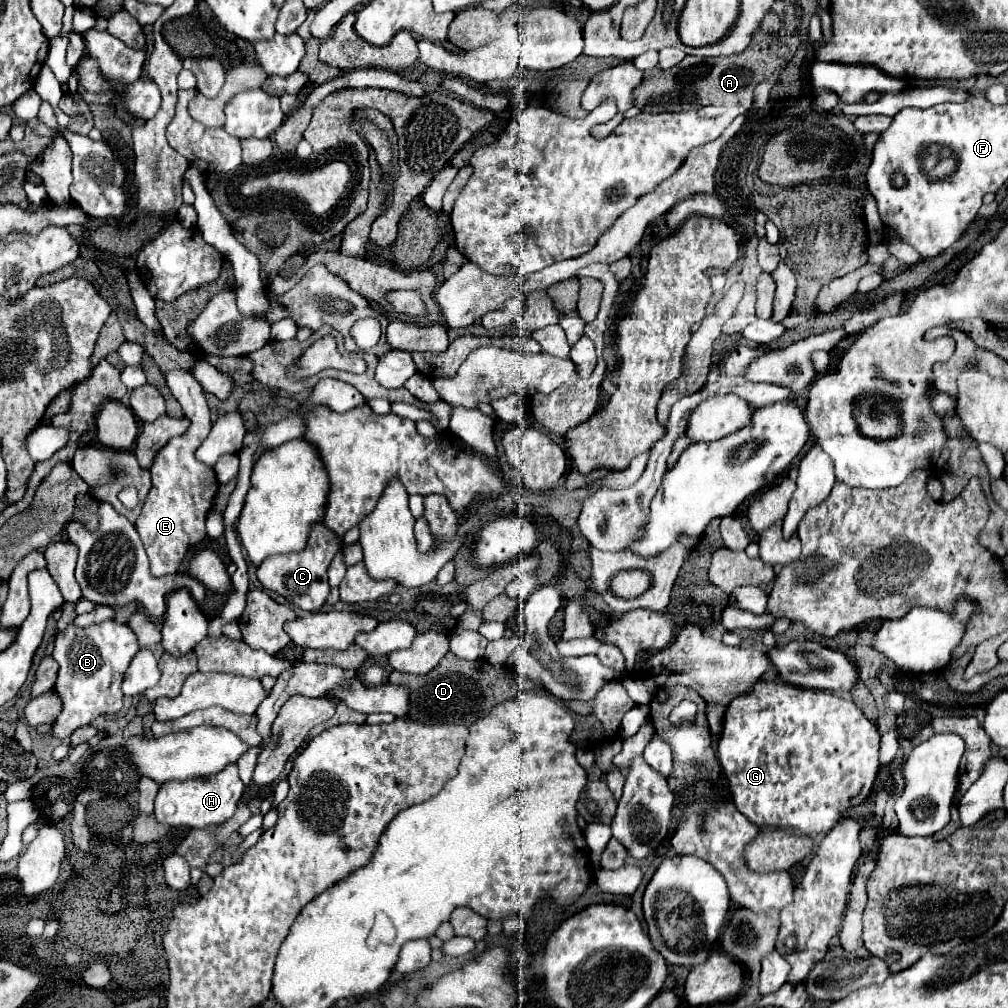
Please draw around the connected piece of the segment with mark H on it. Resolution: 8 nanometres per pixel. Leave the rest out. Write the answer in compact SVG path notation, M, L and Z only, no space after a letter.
M231 763L223 771L187 781L167 781L155 797L155 819L169 827L209 827L225 823L241 799L241 779L237 765Z

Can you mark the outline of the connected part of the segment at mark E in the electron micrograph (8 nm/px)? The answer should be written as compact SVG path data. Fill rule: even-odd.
M171 369L165 373L167 387L173 397L181 403L183 413L191 419L191 427L185 435L171 439L157 455L153 467L149 469L153 475L153 489L145 499L143 511L135 523L139 537L145 545L145 553L151 563L151 575L163 577L171 575L179 569L181 559L185 557L191 545L197 545L205 537L205 517L213 505L215 491L219 487L213 469L205 467L195 459L195 449L203 443L203 439L211 431L209 407L199 383L183 369Z

